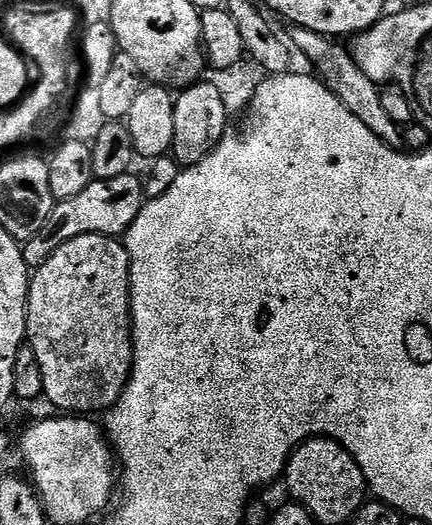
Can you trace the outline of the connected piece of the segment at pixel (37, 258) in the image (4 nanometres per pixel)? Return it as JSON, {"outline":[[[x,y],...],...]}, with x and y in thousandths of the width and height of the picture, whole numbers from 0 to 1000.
{"outline":[[[296,328],[269,339],[231,339],[206,350],[197,366],[185,366],[148,385],[130,385],[123,404],[113,404],[113,419],[104,419],[104,434],[86,442],[53,469],[53,493],[67,510],[88,510],[160,457],[178,457],[178,450],[199,446],[238,446],[245,453],[275,453],[292,448],[296,434],[317,419],[336,383],[331,368],[333,341]]]}

